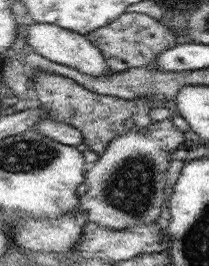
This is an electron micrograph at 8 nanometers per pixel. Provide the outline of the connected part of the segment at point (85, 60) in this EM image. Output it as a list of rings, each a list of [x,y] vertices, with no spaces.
[[[31,23],[28,24],[25,29],[27,31],[27,42],[29,45],[32,46],[34,51],[46,57],[48,60],[76,68],[76,70],[90,74],[90,76],[109,76],[110,73],[116,74],[114,72],[110,72],[110,69],[108,69],[108,63],[106,63],[106,59],[102,56],[100,49],[94,46],[94,44],[92,44],[92,42],[90,42],[83,33],[74,32],[67,28],[60,27],[57,24],[50,23]]]

